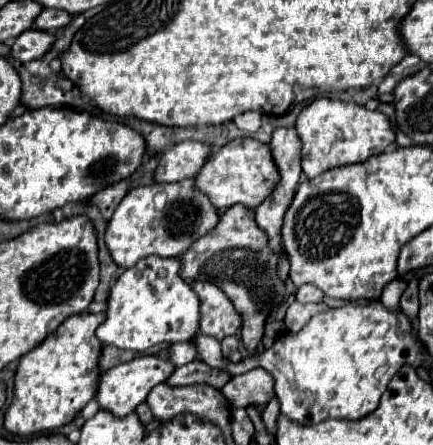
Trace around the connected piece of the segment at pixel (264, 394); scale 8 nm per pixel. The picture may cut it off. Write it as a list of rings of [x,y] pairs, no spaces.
[[[256,367],[248,373],[232,377],[222,393],[230,401],[232,407],[264,407],[274,397],[274,379],[262,367]]]

